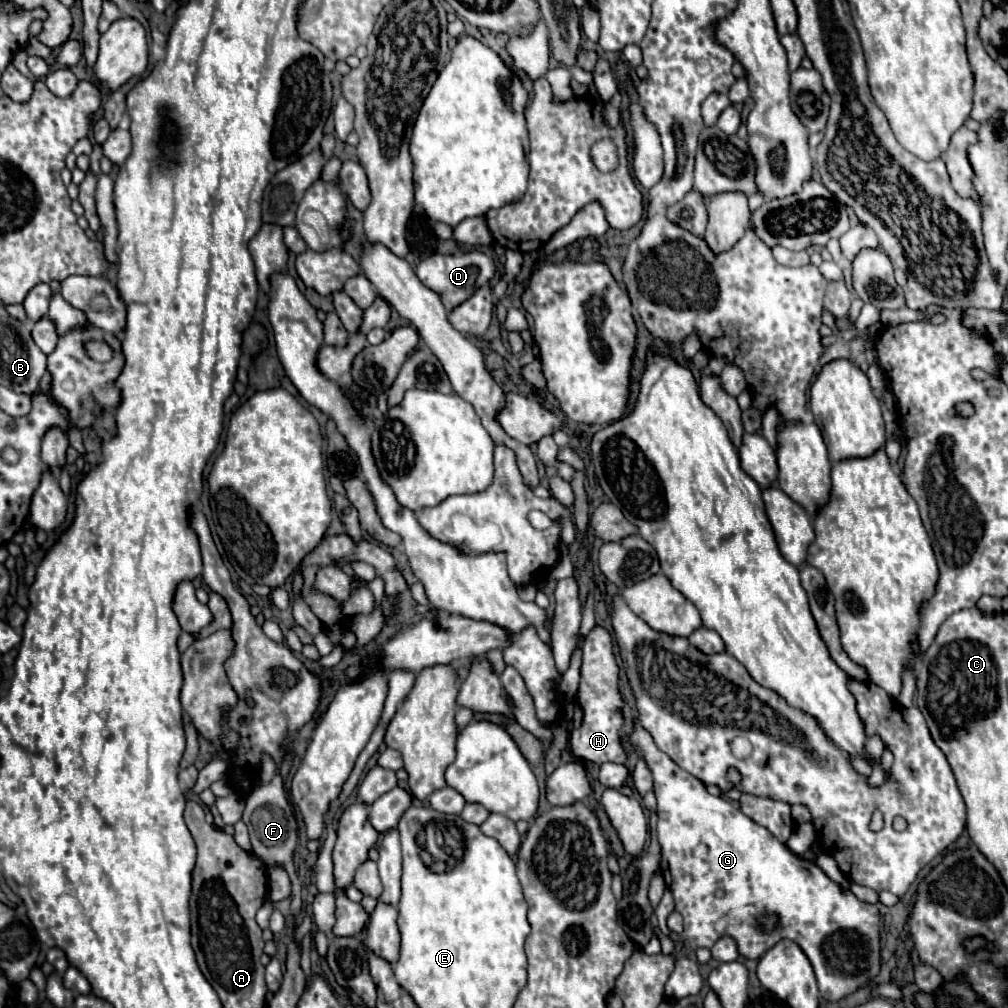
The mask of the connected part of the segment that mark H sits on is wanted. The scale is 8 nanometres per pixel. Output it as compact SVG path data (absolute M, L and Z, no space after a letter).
M595 626L583 644L583 664L581 664L581 684L577 692L579 706L583 710L583 724L579 730L571 732L569 746L571 752L587 762L605 764L605 762L619 762L627 760L627 752L621 744L619 730L623 726L623 698L619 688L619 666L613 656L613 642L611 634L603 626Z

